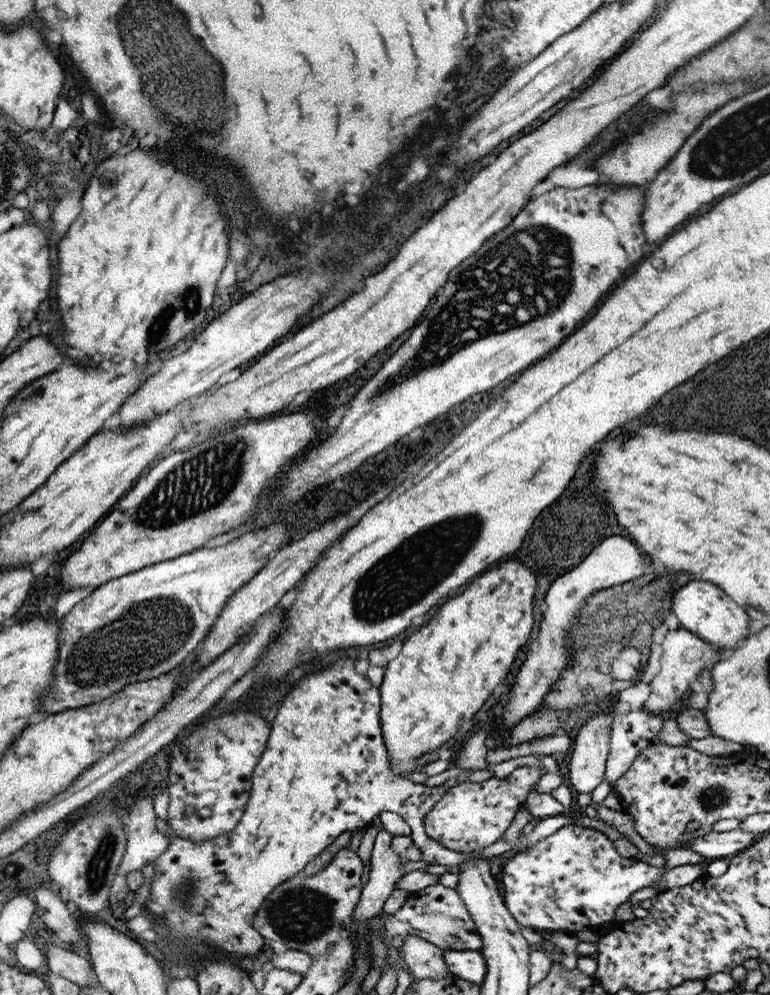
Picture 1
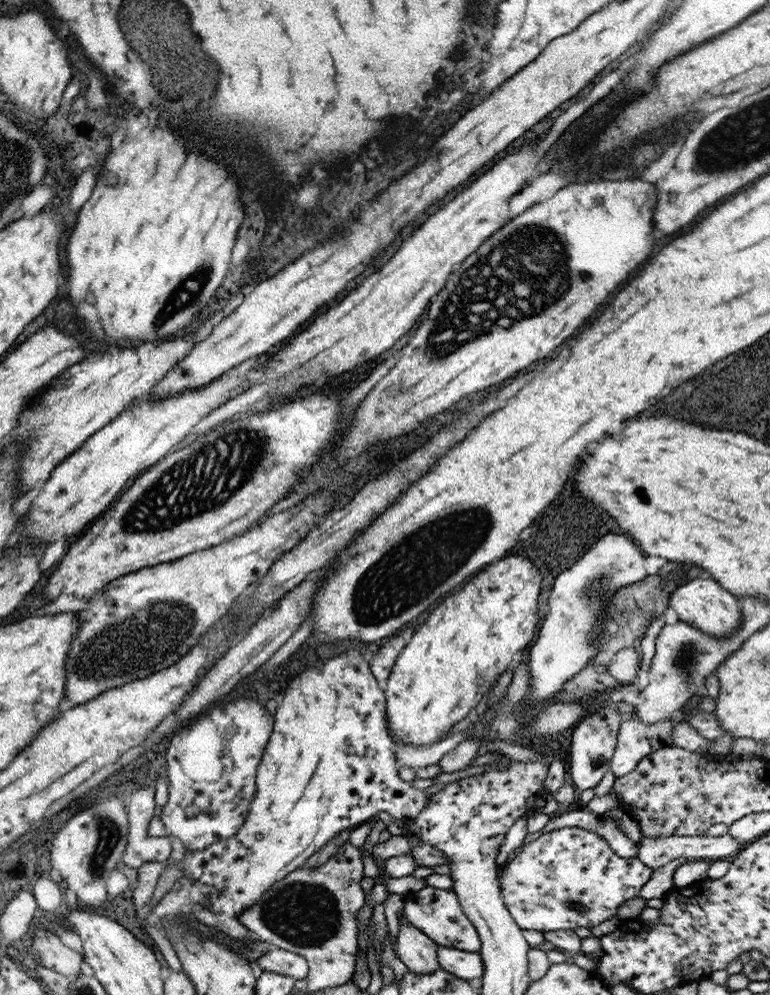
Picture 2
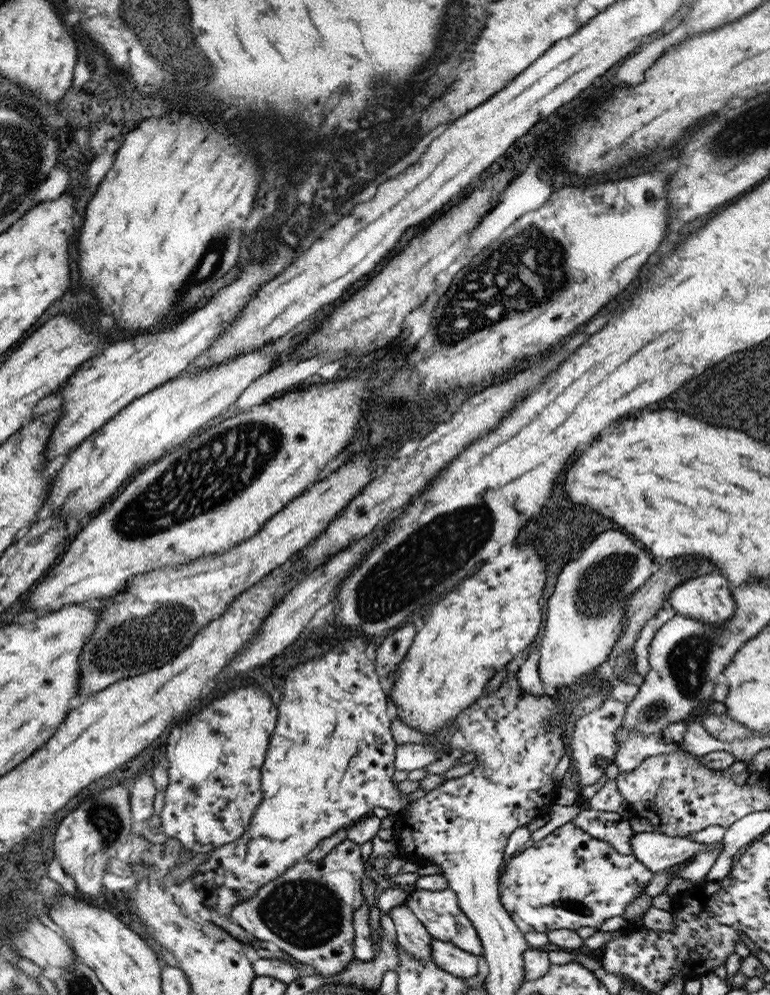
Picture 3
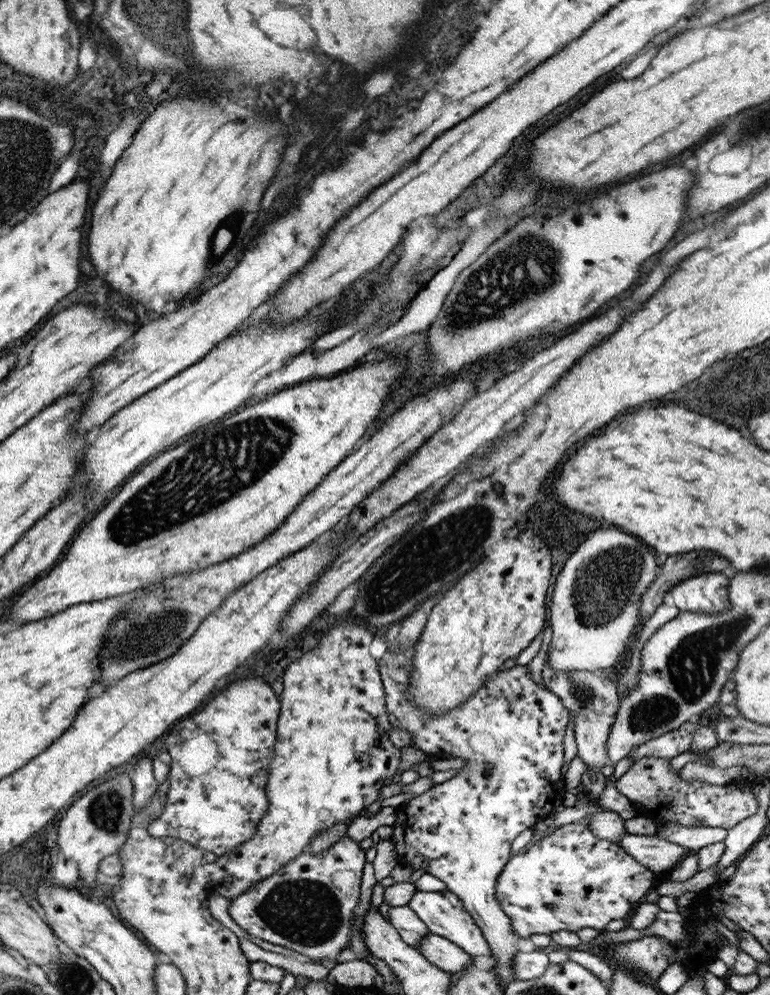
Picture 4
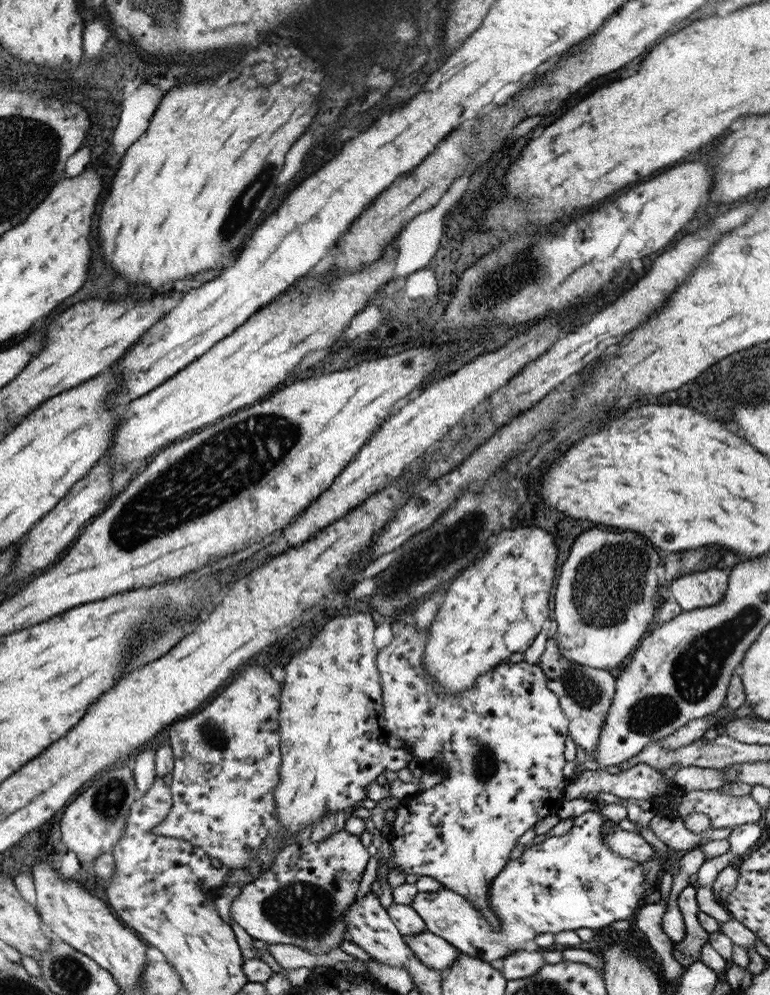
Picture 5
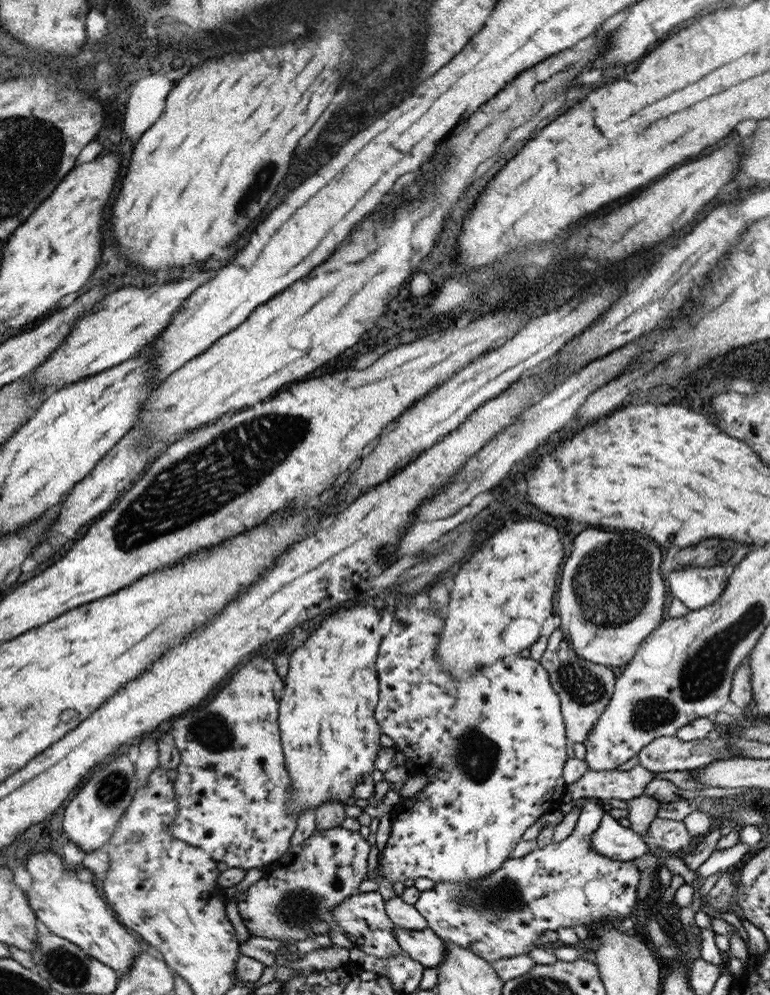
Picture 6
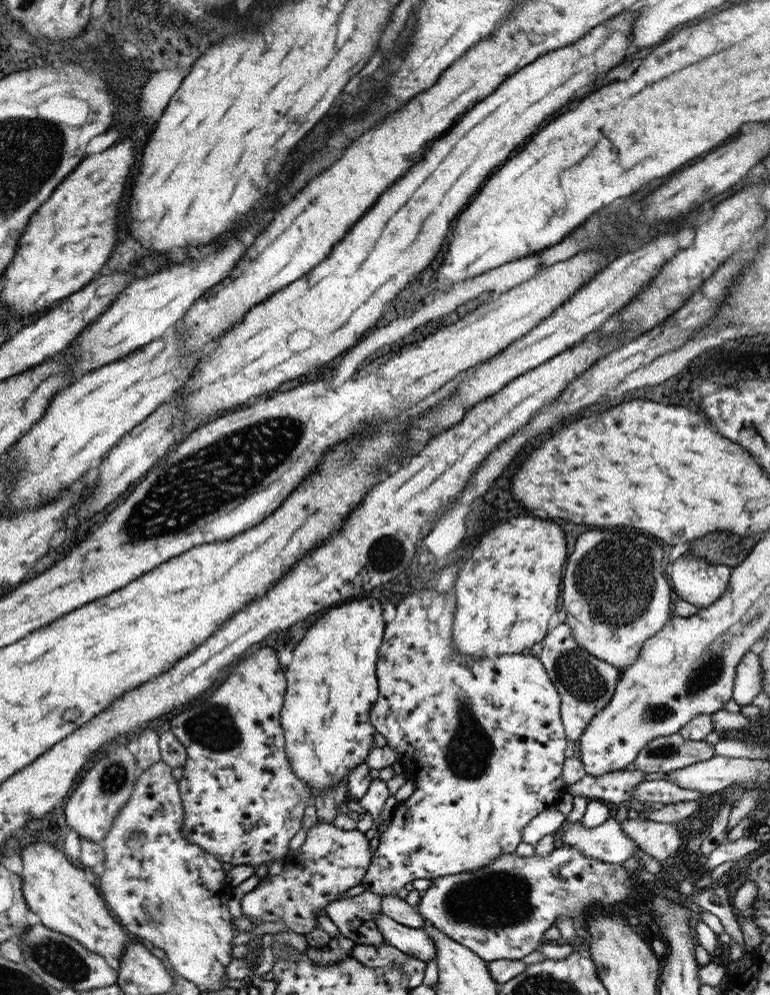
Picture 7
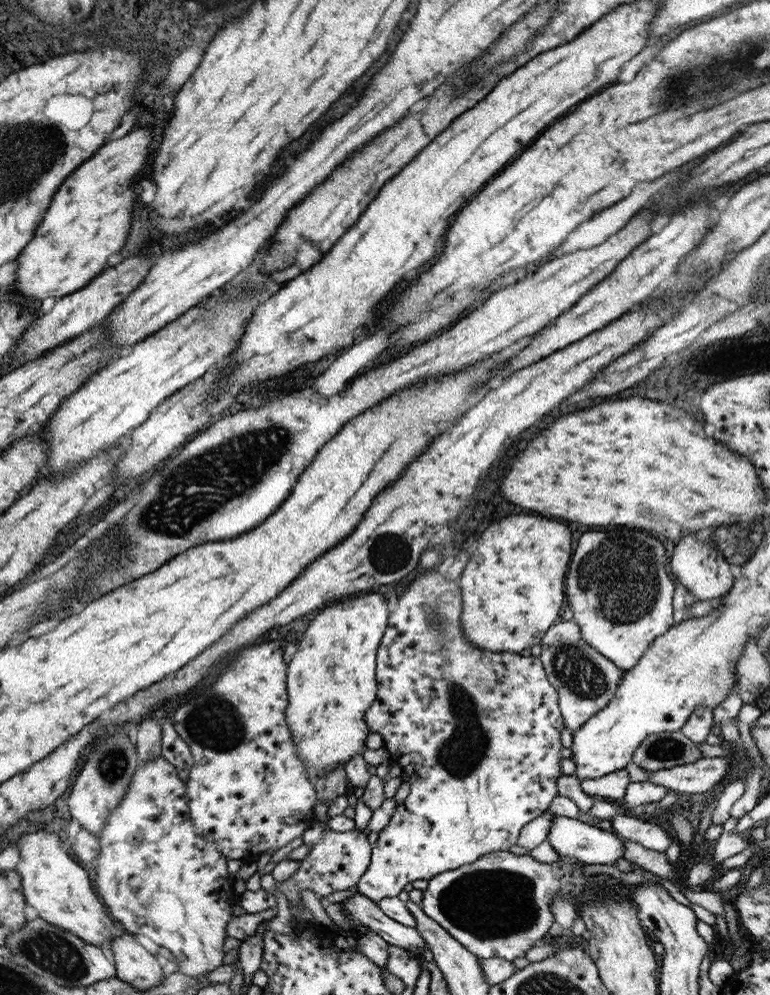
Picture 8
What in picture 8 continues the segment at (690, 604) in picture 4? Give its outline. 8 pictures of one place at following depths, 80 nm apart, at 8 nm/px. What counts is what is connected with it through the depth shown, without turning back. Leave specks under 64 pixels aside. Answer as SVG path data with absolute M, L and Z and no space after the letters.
M697 534L683 536L675 544L672 555L667 559L667 569L673 581L682 584L694 596L696 602L725 595L732 587L733 578L726 558L721 551L706 542L707 539L701 540Z

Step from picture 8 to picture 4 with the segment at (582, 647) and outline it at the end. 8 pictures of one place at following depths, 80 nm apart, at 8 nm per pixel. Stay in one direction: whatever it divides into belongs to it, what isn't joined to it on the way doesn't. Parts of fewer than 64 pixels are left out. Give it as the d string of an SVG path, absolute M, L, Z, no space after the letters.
M547 664L543 666L541 679L542 686L557 696L561 705L567 709L568 716L572 716L576 756L582 760L585 772L599 772L603 766L609 764L606 759L607 733L613 724L615 712L619 710L616 683L602 672L551 672Z

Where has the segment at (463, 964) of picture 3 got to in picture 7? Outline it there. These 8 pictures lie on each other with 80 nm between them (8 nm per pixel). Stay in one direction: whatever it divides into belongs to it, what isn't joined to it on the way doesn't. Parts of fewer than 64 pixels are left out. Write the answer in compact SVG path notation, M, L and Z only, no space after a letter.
M382 913L375 916L374 923L387 944L400 950L403 954L422 961L434 958L435 947L422 928L403 926Z

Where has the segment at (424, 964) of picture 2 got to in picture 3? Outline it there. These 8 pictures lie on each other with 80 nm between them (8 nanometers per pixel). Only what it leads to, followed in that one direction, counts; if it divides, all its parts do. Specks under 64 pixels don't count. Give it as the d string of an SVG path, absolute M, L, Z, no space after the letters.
M403 905L391 907L388 912L394 924L397 947L401 947L414 959L430 960L430 942L432 936L408 908Z

